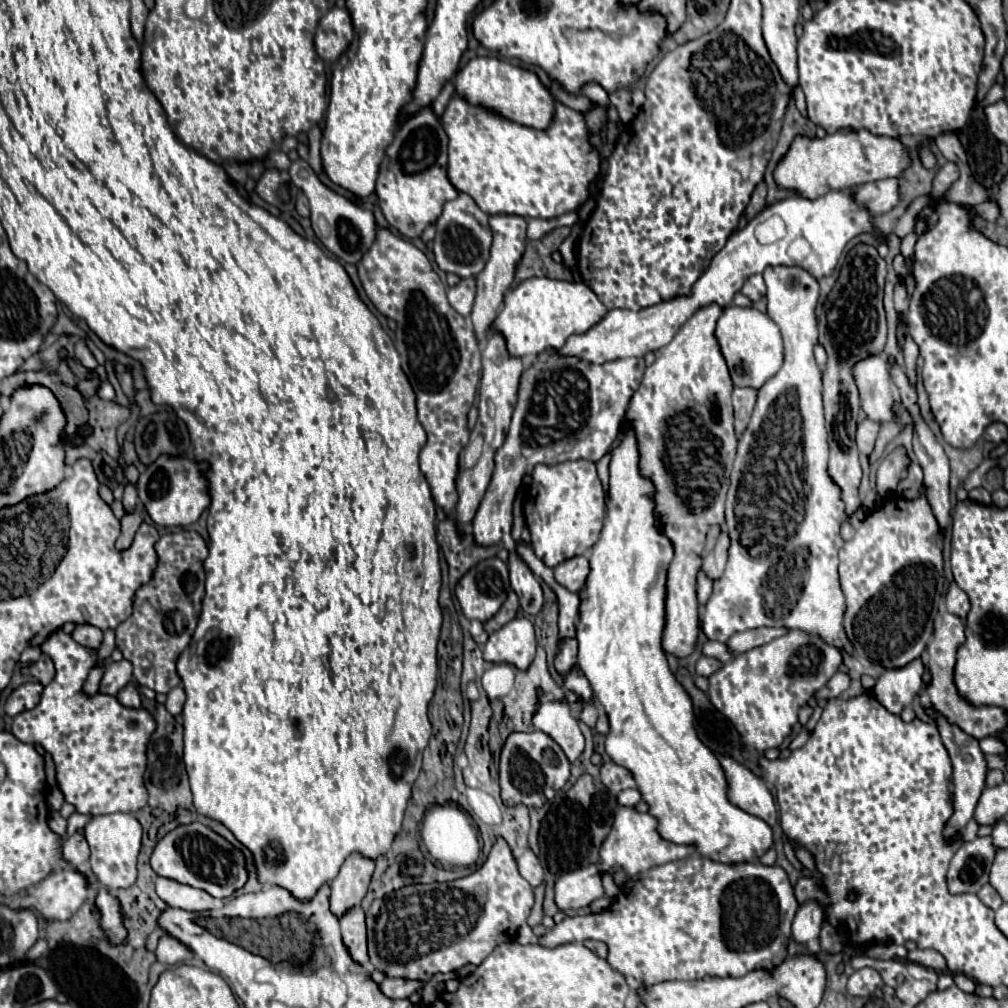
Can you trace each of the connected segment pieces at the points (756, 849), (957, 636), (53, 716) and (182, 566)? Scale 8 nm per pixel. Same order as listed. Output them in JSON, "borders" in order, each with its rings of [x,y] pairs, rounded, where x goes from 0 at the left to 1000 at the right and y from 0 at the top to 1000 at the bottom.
{"borders":[[[[618,419],[616,437],[606,446],[604,484],[602,484],[602,514],[596,534],[586,546],[586,567],[578,585],[574,587],[576,601],[572,611],[572,661],[584,675],[590,694],[598,700],[604,712],[604,726],[600,732],[600,746],[604,752],[622,762],[636,786],[644,808],[652,813],[652,823],[658,833],[668,837],[688,839],[697,851],[735,857],[753,853],[767,837],[763,817],[739,804],[731,802],[721,792],[721,772],[711,750],[691,732],[688,720],[688,698],[678,681],[670,675],[662,661],[656,643],[660,623],[660,577],[662,563],[668,554],[668,540],[658,532],[650,512],[650,482],[634,468],[634,446],[626,421]]],[[[938,607],[934,611],[934,615],[930,617],[930,623],[926,627],[926,635],[920,641],[920,647],[922,647],[920,663],[922,663],[924,671],[926,671],[926,677],[912,688],[912,696],[918,702],[920,700],[926,700],[934,708],[938,708],[943,718],[953,720],[961,730],[965,730],[969,734],[973,734],[977,730],[987,730],[989,726],[999,726],[999,706],[995,706],[993,702],[987,702],[987,700],[983,700],[983,702],[981,700],[965,702],[961,696],[957,696],[949,688],[949,683],[945,679],[945,661],[947,661],[949,643],[955,637],[957,637],[957,619],[955,619],[955,615],[951,611],[947,611],[947,609]]],[[[63,625],[53,627],[45,639],[41,641],[41,647],[47,649],[53,659],[55,659],[55,673],[51,679],[45,681],[41,696],[29,704],[21,706],[13,712],[11,718],[11,728],[17,730],[21,736],[27,738],[41,738],[55,756],[57,762],[57,776],[61,786],[64,788],[64,794],[76,802],[80,808],[112,808],[112,806],[136,806],[146,798],[146,784],[142,778],[142,766],[146,760],[146,736],[150,726],[154,724],[154,714],[152,710],[138,702],[124,702],[116,696],[114,690],[104,690],[104,688],[94,688],[86,690],[82,688],[80,681],[90,665],[94,661],[94,645],[88,645],[80,639],[76,639],[68,629]]],[[[180,526],[180,528],[164,530],[164,532],[160,532],[160,536],[156,538],[154,544],[156,544],[156,552],[158,552],[158,562],[156,562],[150,577],[136,585],[132,609],[124,617],[118,619],[114,629],[116,629],[116,643],[120,645],[122,653],[132,659],[132,675],[138,681],[146,681],[146,683],[154,685],[156,688],[166,688],[170,683],[180,679],[174,659],[176,659],[178,649],[189,637],[195,615],[199,611],[199,597],[203,591],[201,556],[205,554],[207,546],[205,546],[205,538],[201,536],[201,532],[195,530],[193,526]]]]}

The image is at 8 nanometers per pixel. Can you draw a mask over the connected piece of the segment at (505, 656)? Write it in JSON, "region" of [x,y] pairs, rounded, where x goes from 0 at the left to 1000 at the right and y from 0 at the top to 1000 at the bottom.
{"region":[[[511,613],[485,631],[479,643],[479,653],[483,657],[503,657],[521,665],[531,651],[531,641],[529,619],[523,613]]]}

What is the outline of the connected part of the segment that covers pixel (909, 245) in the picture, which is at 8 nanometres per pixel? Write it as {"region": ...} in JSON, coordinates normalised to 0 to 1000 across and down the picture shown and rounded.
{"region":[[[902,230],[898,236],[896,236],[896,240],[894,240],[894,252],[896,252],[896,256],[898,256],[898,264],[900,266],[904,266],[904,262],[906,262],[906,248],[908,248],[908,238],[912,236],[912,232],[910,230]]]}

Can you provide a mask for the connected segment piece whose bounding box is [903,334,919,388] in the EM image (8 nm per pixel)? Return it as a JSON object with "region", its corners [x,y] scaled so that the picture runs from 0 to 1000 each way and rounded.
{"region":[[[900,331],[900,335],[898,335],[898,339],[896,339],[896,353],[898,353],[898,371],[902,373],[902,377],[904,377],[904,383],[908,385],[908,373],[910,373],[910,369],[908,369],[908,357],[910,357],[910,353],[912,353],[912,345],[910,345],[910,341],[902,335],[902,331]]]}

